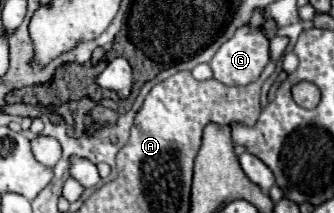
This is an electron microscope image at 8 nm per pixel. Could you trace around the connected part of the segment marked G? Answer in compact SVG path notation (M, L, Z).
M244 26L210 60L214 78L226 86L254 82L270 60L268 40L258 28Z

